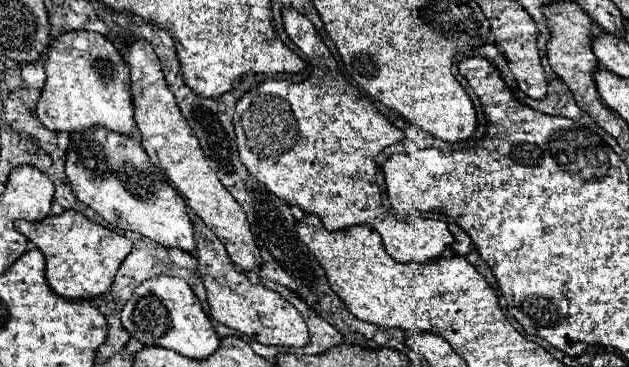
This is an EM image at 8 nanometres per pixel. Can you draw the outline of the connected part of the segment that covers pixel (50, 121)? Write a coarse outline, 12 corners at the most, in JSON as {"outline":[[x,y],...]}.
{"outline":[[96,32],[46,54],[50,132],[134,136],[130,66]]}

